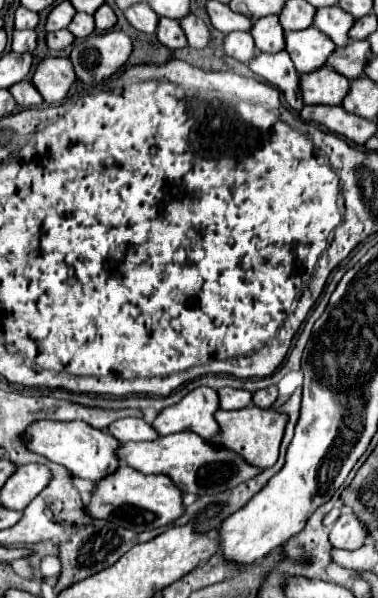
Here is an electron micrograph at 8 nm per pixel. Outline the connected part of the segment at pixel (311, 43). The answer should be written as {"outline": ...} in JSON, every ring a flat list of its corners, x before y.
{"outline":[[316,27,286,33,286,51,290,53,298,73,312,73,322,69,334,49,334,41,320,33]]}

